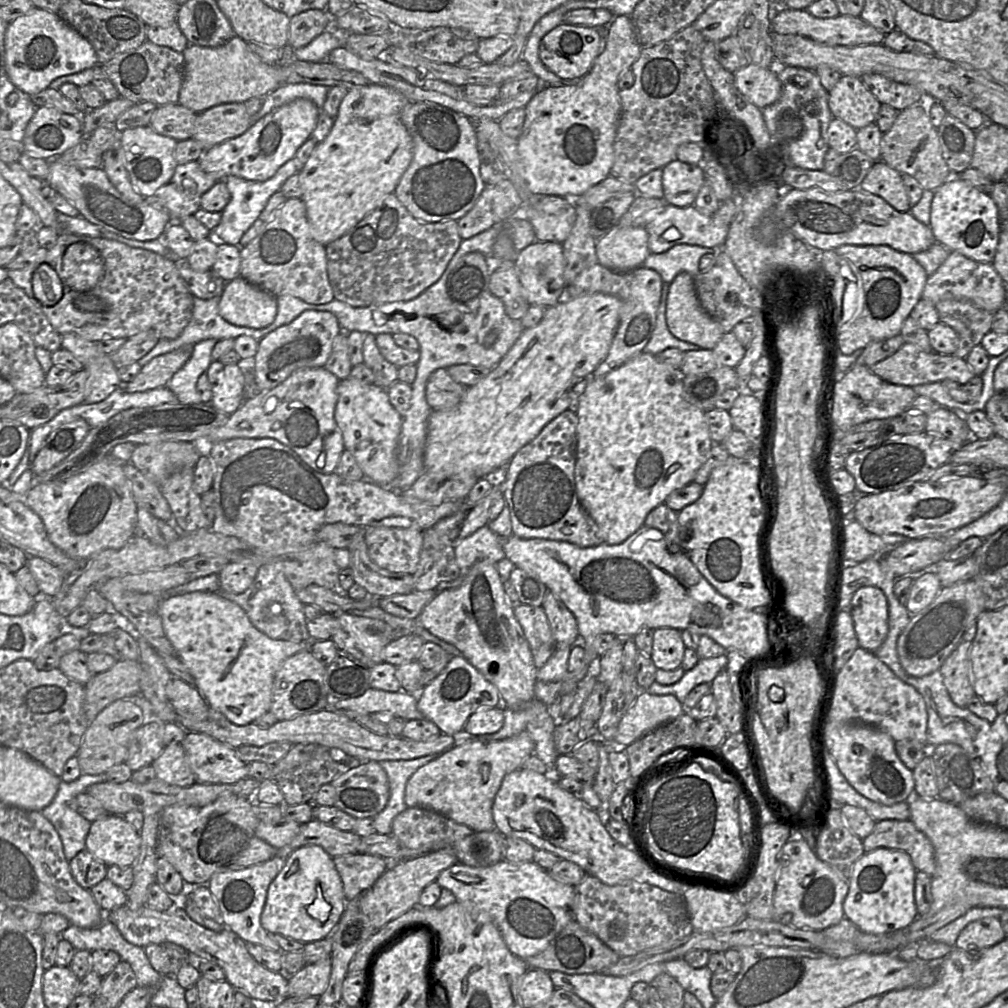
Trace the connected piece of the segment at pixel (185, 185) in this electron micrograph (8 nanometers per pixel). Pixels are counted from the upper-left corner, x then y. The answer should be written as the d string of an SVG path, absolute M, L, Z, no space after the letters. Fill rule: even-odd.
M198 161L178 164L172 176L172 183L181 192L201 196L215 185L217 180L206 173Z

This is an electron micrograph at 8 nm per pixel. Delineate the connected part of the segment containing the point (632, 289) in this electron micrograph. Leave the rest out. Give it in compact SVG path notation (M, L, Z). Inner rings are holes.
M597 263L566 284L560 301L569 301L581 295L603 293L617 297L622 302L620 322L613 337L606 358L595 368L593 378L603 376L623 365L635 355L644 351L656 323L663 280L660 274L650 268L639 266L630 271L613 271Z

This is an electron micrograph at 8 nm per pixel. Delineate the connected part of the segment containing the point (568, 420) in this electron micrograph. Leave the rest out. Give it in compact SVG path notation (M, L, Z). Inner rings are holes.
M567 409L547 423L540 433L522 446L510 459L502 474L501 493L510 510L513 535L519 538L539 538L567 541L580 547L604 543L601 530L583 508L576 491L574 470L577 444L576 412Z

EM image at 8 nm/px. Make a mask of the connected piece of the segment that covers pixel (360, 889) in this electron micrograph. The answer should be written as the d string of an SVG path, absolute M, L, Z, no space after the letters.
M365 853L345 854L333 860L343 882L347 901L371 888L390 866L385 858Z

